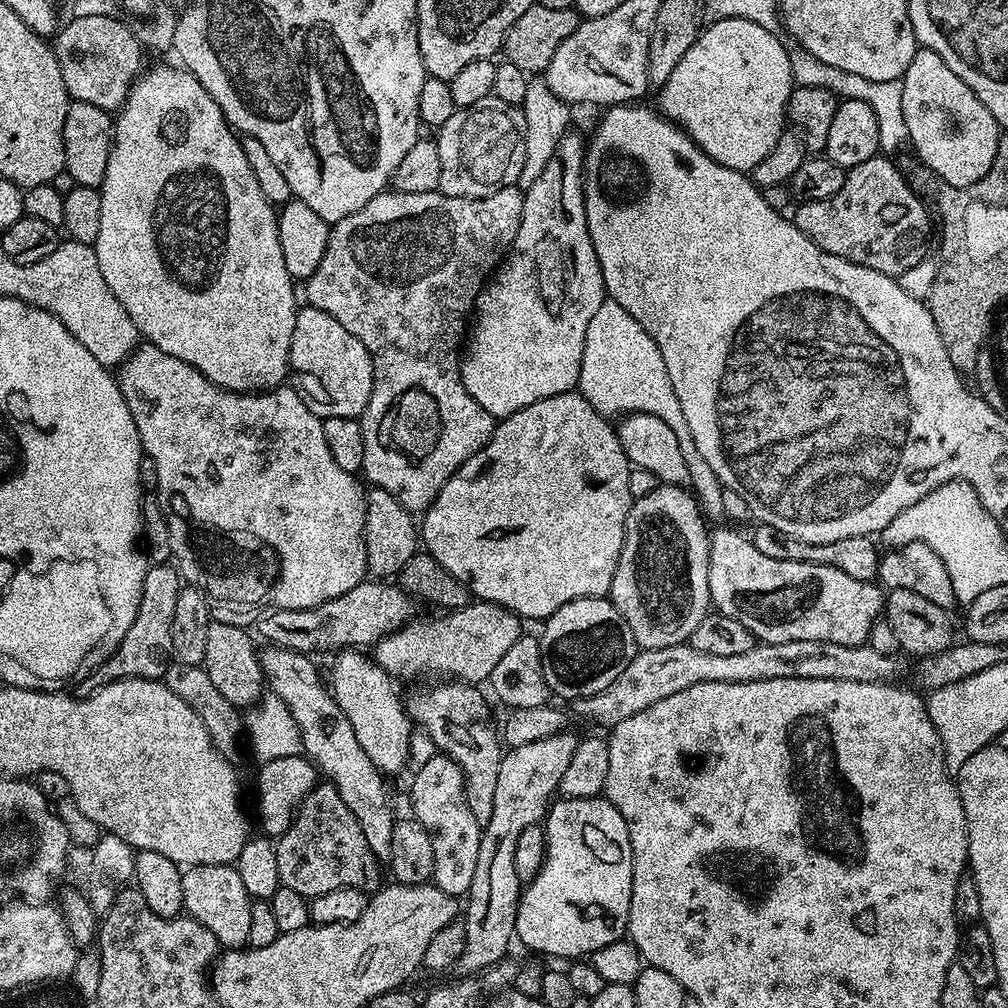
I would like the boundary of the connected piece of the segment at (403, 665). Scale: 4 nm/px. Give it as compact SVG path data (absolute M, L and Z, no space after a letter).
M485 600L469 602L464 608L457 608L447 614L436 614L433 620L413 618L401 626L396 632L384 636L374 645L374 661L378 667L388 672L393 678L408 676L411 672L433 672L436 678L451 678L456 682L467 682L479 685L480 680L487 681L491 677L494 666L498 666L498 658L518 642L522 634L521 617L497 604Z

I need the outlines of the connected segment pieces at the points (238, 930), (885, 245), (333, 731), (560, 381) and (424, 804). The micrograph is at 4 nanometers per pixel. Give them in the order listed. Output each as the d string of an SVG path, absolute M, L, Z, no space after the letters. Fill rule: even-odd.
M231 864L185 867L183 874L184 912L202 922L202 926L206 926L206 930L210 930L225 949L245 947L250 934L253 899L246 894L246 886L242 886L242 878L238 878L235 867Z
M877 154L847 169L842 190L838 190L834 198L797 203L794 222L798 230L826 250L826 254L834 254L855 264L864 264L875 272L899 278L905 269L904 243L911 236L926 239L932 224L915 190L888 160L891 159L887 155Z
M268 646L259 653L260 665L264 671L264 679L271 695L282 698L294 714L294 722L298 722L300 737L304 742L303 751L307 759L326 775L327 783L333 784L342 794L342 802L350 806L350 814L358 821L362 835L370 850L374 850L376 859L386 862L390 858L390 841L394 834L397 817L392 816L392 804L388 801L388 788L384 785L385 773L379 772L370 762L366 750L362 750L358 738L354 738L354 730L346 714L332 697L329 685L320 678L320 672L312 665L313 657L303 652L286 650Z
M565 134L557 142L556 152L545 169L524 192L522 222L506 259L480 289L466 340L466 355L460 361L460 377L462 386L466 386L466 394L470 394L470 398L493 418L514 414L530 406L530 402L571 392L580 383L586 326L590 326L590 318L594 318L598 306L606 299L598 254L594 254L594 242L586 226L585 147L583 135Z
M437 754L430 758L425 765L415 769L416 777L412 780L412 812L411 815L418 823L432 834L434 848L434 870L431 883L438 890L446 890L446 894L457 898L467 897L470 882L474 882L474 870L478 867L478 846L482 826L470 814L470 806L466 806L466 790L462 770L450 757Z

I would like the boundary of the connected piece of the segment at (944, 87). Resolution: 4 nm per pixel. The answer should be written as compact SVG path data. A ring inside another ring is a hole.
M921 47L916 50L902 82L902 114L905 115L909 145L914 148L925 166L950 188L974 186L974 182L987 176L995 167L999 155L1002 130L990 110L987 110L981 99L970 90L970 86L958 77L958 74L954 74L954 70L942 61L940 55L929 48Z

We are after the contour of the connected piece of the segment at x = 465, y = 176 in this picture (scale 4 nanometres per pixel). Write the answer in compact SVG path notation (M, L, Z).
M494 95L482 98L482 102L474 102L474 106L457 108L450 122L441 126L434 136L442 166L439 192L444 196L465 196L477 200L503 188L519 185L519 175L526 160L526 124L521 105L502 102L502 98Z

